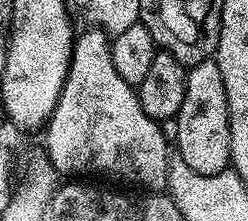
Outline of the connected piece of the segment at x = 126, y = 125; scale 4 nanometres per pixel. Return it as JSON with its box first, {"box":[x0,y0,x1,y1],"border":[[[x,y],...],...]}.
{"box":[45,30,171,194],"border":[[[90,30],[77,37],[74,42],[74,53],[70,59],[70,69],[62,87],[60,98],[56,102],[54,112],[45,125],[45,155],[50,157],[50,165],[55,172],[65,174],[71,172],[74,178],[94,178],[90,176],[111,176],[114,180],[131,180],[139,184],[139,189],[158,194],[166,188],[168,178],[168,158],[171,149],[166,148],[168,138],[162,132],[159,121],[148,118],[138,101],[137,91],[120,74],[116,74],[116,66],[112,62],[110,46],[111,37],[101,30]]]}

